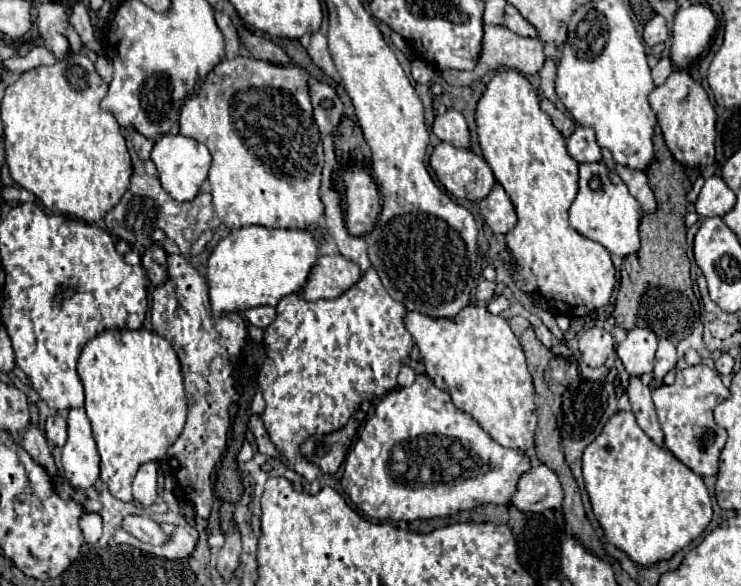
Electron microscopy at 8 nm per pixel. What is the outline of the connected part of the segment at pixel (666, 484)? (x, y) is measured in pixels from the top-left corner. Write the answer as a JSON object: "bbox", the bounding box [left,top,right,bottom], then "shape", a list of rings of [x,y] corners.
{"bbox":[583,410,713,568],"shape":[[[619,410],[585,448],[583,480],[605,538],[643,568],[673,558],[703,534],[713,516],[703,478],[659,448],[639,428],[633,412]]]}

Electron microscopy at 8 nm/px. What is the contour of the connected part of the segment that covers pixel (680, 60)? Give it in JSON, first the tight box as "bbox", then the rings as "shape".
{"bbox":[671,4,717,68],"shape":[[[693,4],[679,10],[673,20],[671,60],[679,68],[687,68],[711,42],[717,18],[709,6]]]}

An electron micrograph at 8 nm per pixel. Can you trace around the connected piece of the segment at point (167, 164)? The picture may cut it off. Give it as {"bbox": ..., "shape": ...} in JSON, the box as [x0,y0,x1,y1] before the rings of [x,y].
{"bbox":[151,134,211,202],"shape":[[[183,134],[161,136],[151,150],[151,160],[157,166],[161,186],[177,202],[191,202],[199,194],[199,188],[201,188],[203,180],[207,178],[207,172],[211,166],[211,154],[209,154],[207,146],[193,138],[187,138]]]}

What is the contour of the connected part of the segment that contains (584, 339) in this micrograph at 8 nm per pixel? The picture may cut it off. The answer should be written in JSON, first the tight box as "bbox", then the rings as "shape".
{"bbox":[579,328,615,366],"shape":[[[589,328],[579,338],[579,352],[587,366],[601,366],[609,354],[615,352],[613,336],[603,328]]]}

